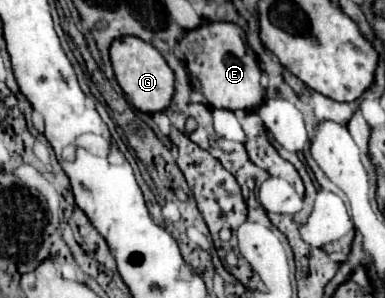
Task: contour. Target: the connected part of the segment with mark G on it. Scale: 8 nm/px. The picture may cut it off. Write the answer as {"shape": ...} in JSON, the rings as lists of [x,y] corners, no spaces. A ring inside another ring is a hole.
{"shape":[[[132,35],[114,39],[110,45],[110,61],[118,85],[138,111],[154,113],[154,111],[164,111],[166,105],[170,105],[170,99],[174,95],[174,73],[170,71],[160,51],[154,49],[150,43]]]}

